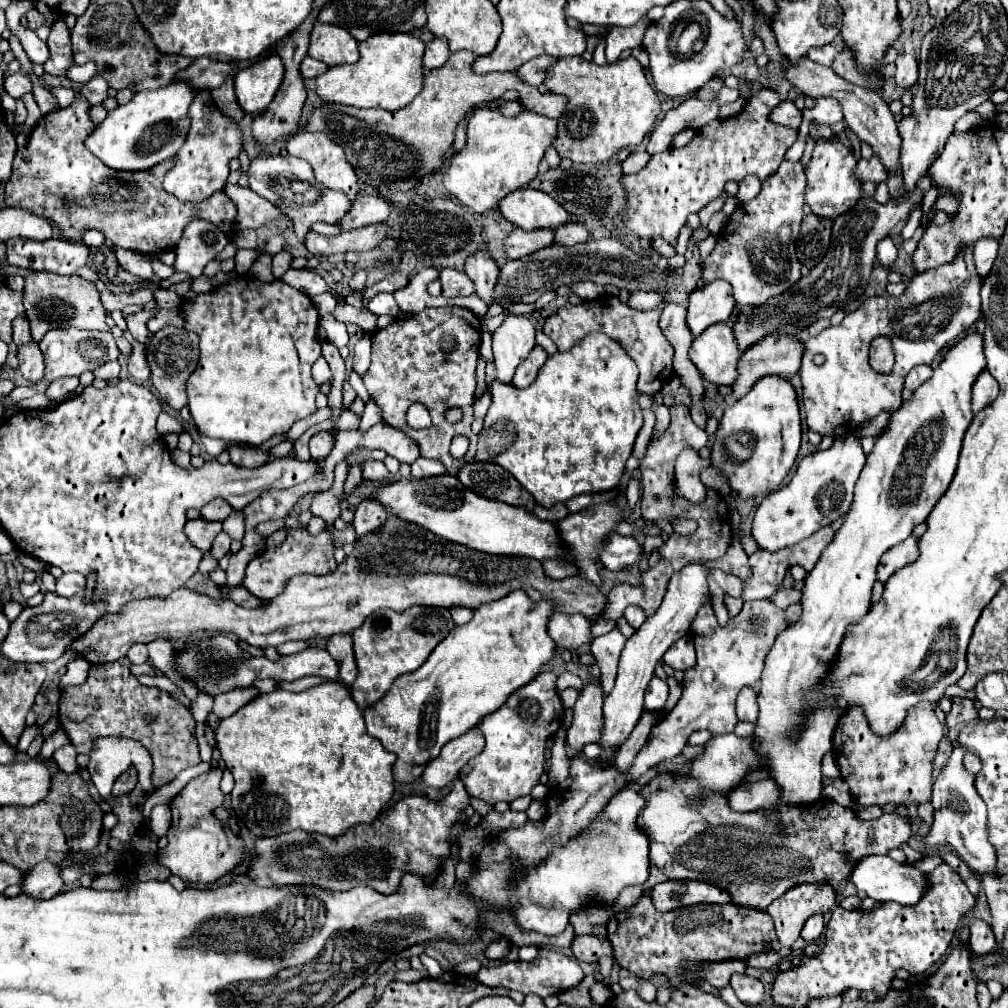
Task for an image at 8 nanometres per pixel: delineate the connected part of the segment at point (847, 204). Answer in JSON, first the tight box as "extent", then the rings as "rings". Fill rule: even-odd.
{"extent":[806,140,862,218],"rings":[[[834,140],[816,142],[812,160],[806,166],[806,180],[808,180],[806,204],[810,206],[814,214],[822,218],[836,218],[858,202],[862,190],[860,190],[858,180],[854,178],[854,166],[856,166],[856,158],[840,142],[834,142]]]}

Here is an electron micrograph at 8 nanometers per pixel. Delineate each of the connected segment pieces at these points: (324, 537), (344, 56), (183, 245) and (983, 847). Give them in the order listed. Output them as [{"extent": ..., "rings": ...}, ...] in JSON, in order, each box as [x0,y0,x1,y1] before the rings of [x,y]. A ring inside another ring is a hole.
[{"extent":[244,530,336,600],"rings":[[[288,530],[286,540],[276,550],[264,550],[258,554],[246,568],[244,586],[260,600],[270,600],[282,594],[286,582],[296,574],[330,574],[334,570],[336,560],[330,544],[330,534],[322,532],[318,536],[310,536],[306,530]]]},{"extent":[308,24,358,66],"rings":[[[316,24],[310,36],[308,56],[326,62],[328,66],[358,62],[358,42],[340,26]]]},{"extent":[174,218,228,278],"rings":[[[196,218],[186,226],[182,240],[176,246],[174,268],[178,272],[188,272],[192,278],[198,278],[204,266],[214,260],[228,244],[228,236],[222,234],[218,226]]]},{"extent":[924,748,996,874],"rings":[[[960,748],[952,750],[948,762],[942,766],[940,774],[934,780],[932,806],[934,806],[934,824],[928,836],[924,838],[924,846],[936,848],[948,844],[974,872],[978,874],[996,872],[996,852],[986,838],[986,804],[974,790],[974,774],[966,770]]]}]

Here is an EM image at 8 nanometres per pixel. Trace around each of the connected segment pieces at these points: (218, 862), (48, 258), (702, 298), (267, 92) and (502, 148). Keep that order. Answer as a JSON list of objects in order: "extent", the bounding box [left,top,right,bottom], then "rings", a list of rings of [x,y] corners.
[{"extent":[158,770,242,884],"rings":[[[210,770],[190,780],[170,802],[172,826],[168,830],[168,846],[158,852],[158,862],[184,882],[210,884],[242,862],[242,840],[236,834],[226,834],[224,826],[214,818],[214,810],[220,806],[220,800],[224,800],[224,794],[220,792],[220,778],[220,770]]]},{"extent":[6,240,90,274],"rings":[[[8,240],[6,242],[6,258],[10,266],[28,268],[28,270],[44,270],[56,274],[74,274],[88,262],[90,248],[86,244],[70,244],[66,240]]]},{"extent":[688,280,736,336],"rings":[[[714,280],[704,288],[696,288],[690,294],[688,304],[688,328],[694,336],[702,334],[708,326],[716,322],[726,322],[734,310],[736,302],[728,282]]]},{"extent":[236,54,284,114],"rings":[[[270,54],[248,68],[242,68],[236,78],[236,96],[244,112],[258,114],[266,110],[284,78],[284,64],[278,54]]]},{"extent":[442,110,556,214],"rings":[[[478,110],[466,130],[466,146],[444,164],[442,180],[446,190],[470,210],[484,214],[498,206],[506,194],[530,184],[538,174],[538,164],[556,136],[556,120],[522,110],[516,118],[504,118],[498,110]]]}]

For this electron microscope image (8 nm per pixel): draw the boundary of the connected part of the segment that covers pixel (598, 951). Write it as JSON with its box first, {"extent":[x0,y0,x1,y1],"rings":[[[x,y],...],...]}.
{"extent":[570,936,610,964],"rings":[[[578,936],[570,946],[576,960],[586,964],[596,964],[602,954],[610,954],[610,942],[598,940],[596,936]]]}

